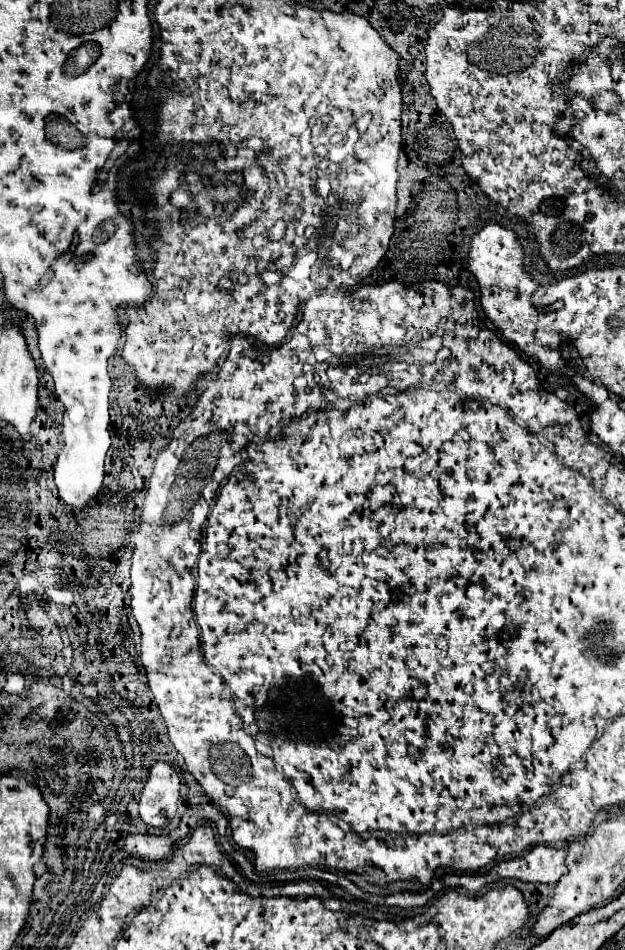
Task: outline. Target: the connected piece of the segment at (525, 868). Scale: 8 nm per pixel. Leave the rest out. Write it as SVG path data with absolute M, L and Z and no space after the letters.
M537 845L521 858L503 860L495 866L497 878L515 878L525 882L555 884L565 870L565 850Z

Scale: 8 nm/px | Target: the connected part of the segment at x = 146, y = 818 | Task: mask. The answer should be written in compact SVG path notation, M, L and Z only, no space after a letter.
M155 762L139 800L139 814L145 824L161 828L175 816L179 802L179 774L167 762Z

